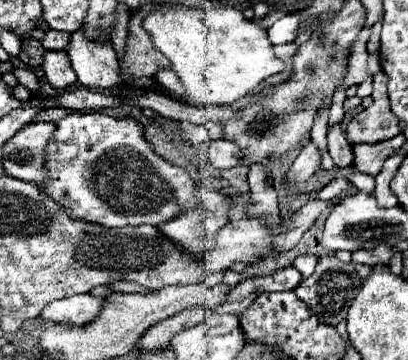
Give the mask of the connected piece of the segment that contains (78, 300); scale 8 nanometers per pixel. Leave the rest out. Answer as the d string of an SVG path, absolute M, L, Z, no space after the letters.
M77 294L65 300L51 302L39 314L39 318L69 324L69 326L87 326L89 322L99 318L103 306L105 306L105 298L97 298L93 294Z

